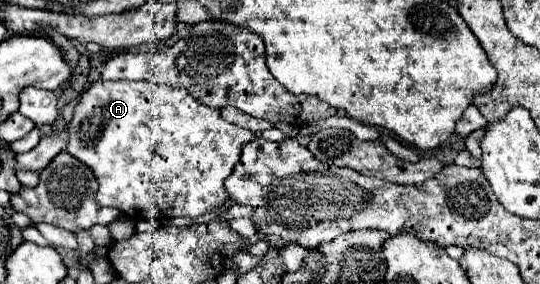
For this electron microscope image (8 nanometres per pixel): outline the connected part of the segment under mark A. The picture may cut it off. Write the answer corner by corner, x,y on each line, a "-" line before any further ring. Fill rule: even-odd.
97,80
93,82
85,94
81,96
79,104
75,106
75,116
73,120
69,122
69,144
65,146
65,152
69,152
73,158
79,158
85,166
89,166
99,182
99,190
97,190
97,204
101,206
111,206
111,208
119,208
123,212
125,218
131,218
135,222
139,220
161,220
161,222
167,222
171,218
177,218
177,216
189,216
189,218
197,218
197,216
203,216
219,206
225,204
227,200
227,194
225,194
225,178
233,172
237,160
239,160
239,154
241,154
241,146
245,146
249,140
251,140
253,132
251,130
245,130
245,128
239,128
235,124
229,124
227,120
221,118
221,112
213,110
213,108
207,108
203,104
199,104
187,90
183,88
171,88
171,86
161,86
161,84
155,84
155,82
149,82
149,80
137,80
137,82
129,82
129,80

